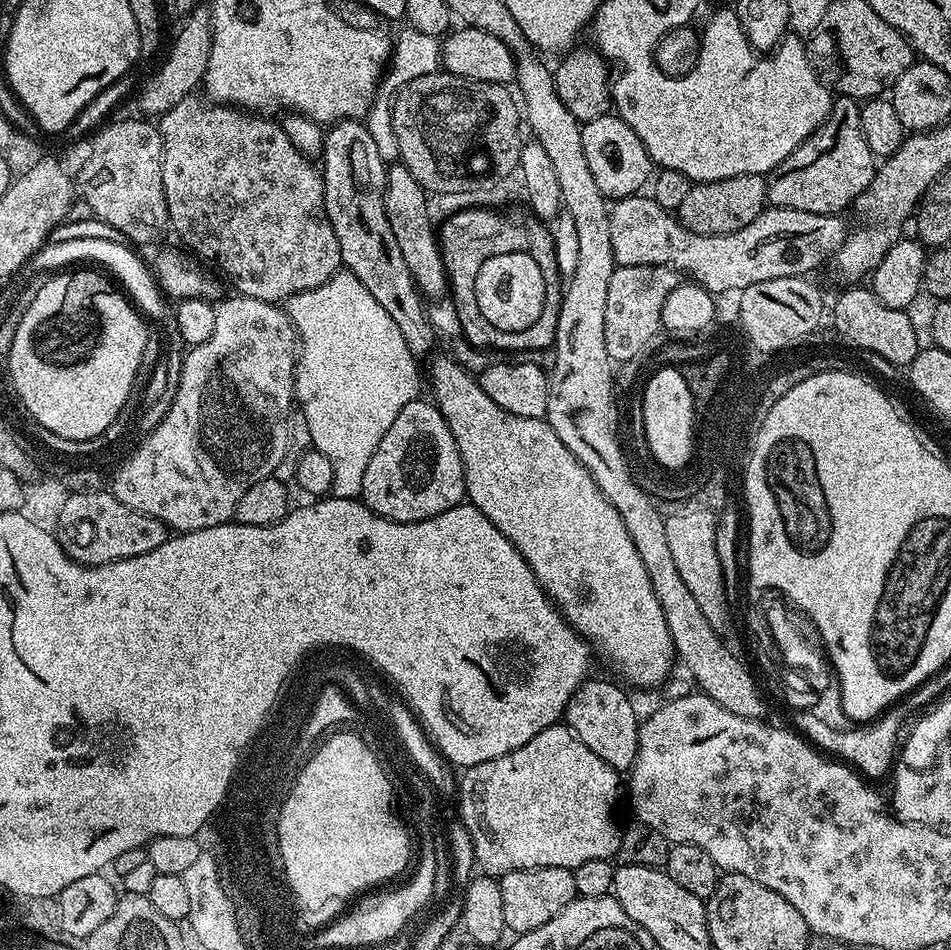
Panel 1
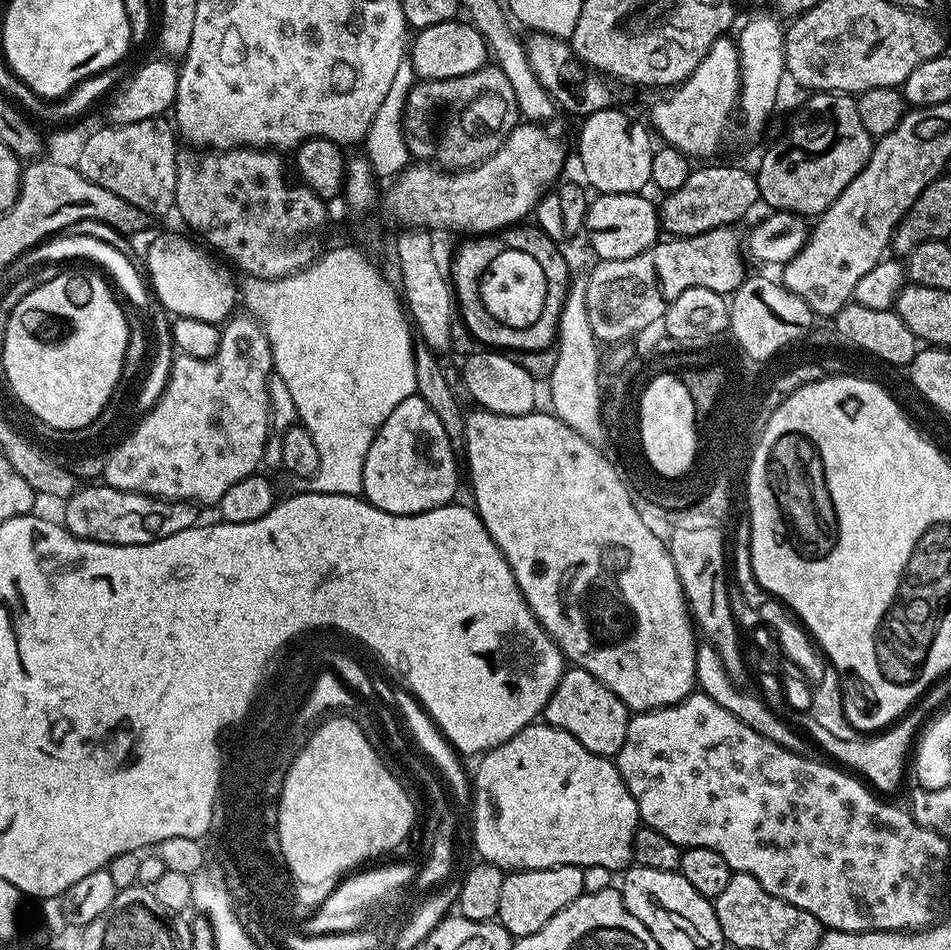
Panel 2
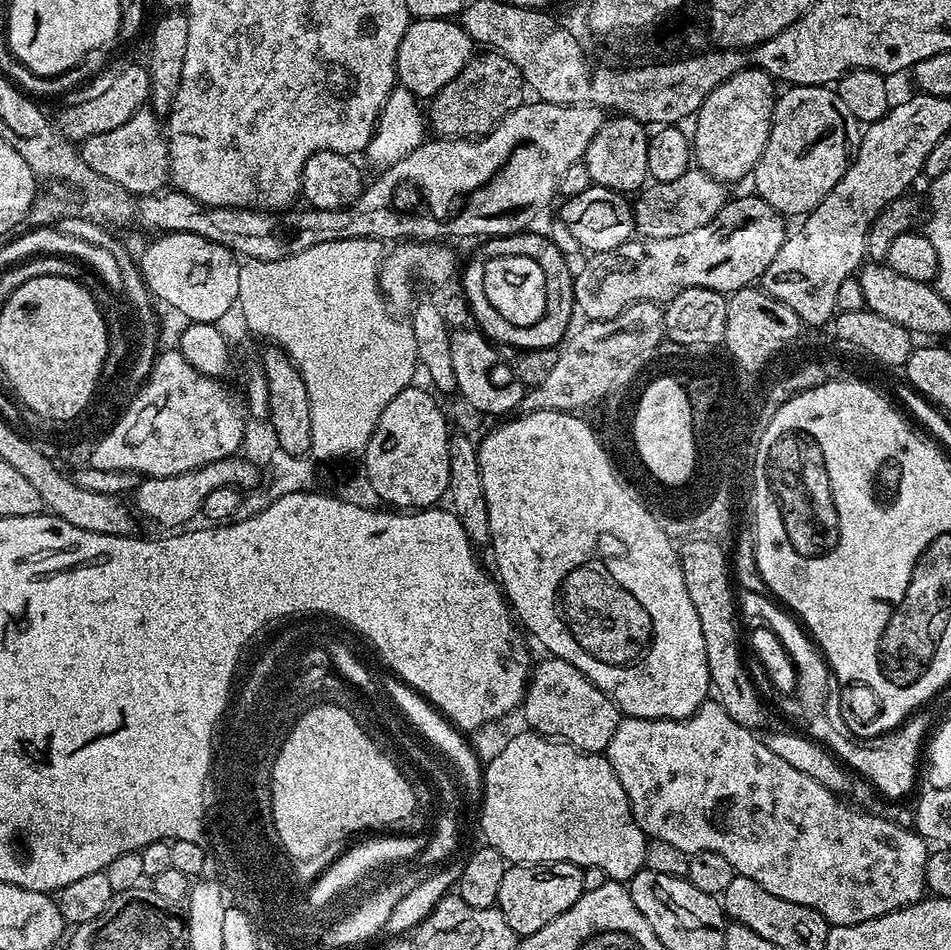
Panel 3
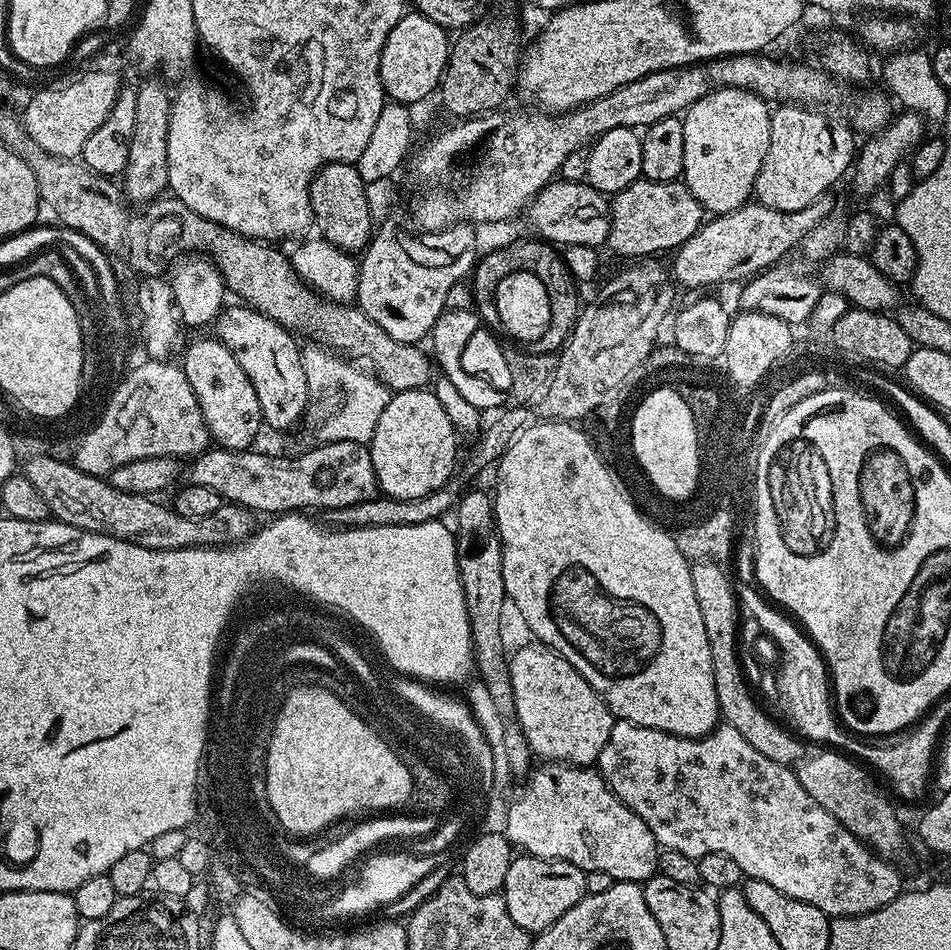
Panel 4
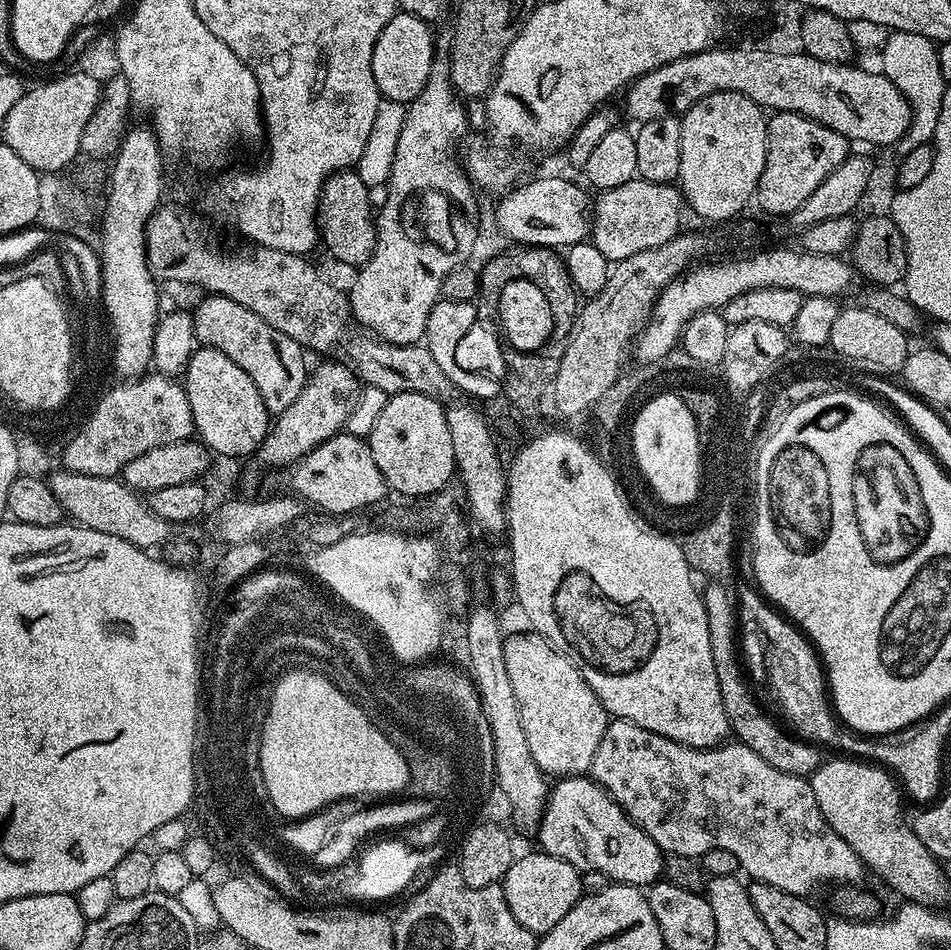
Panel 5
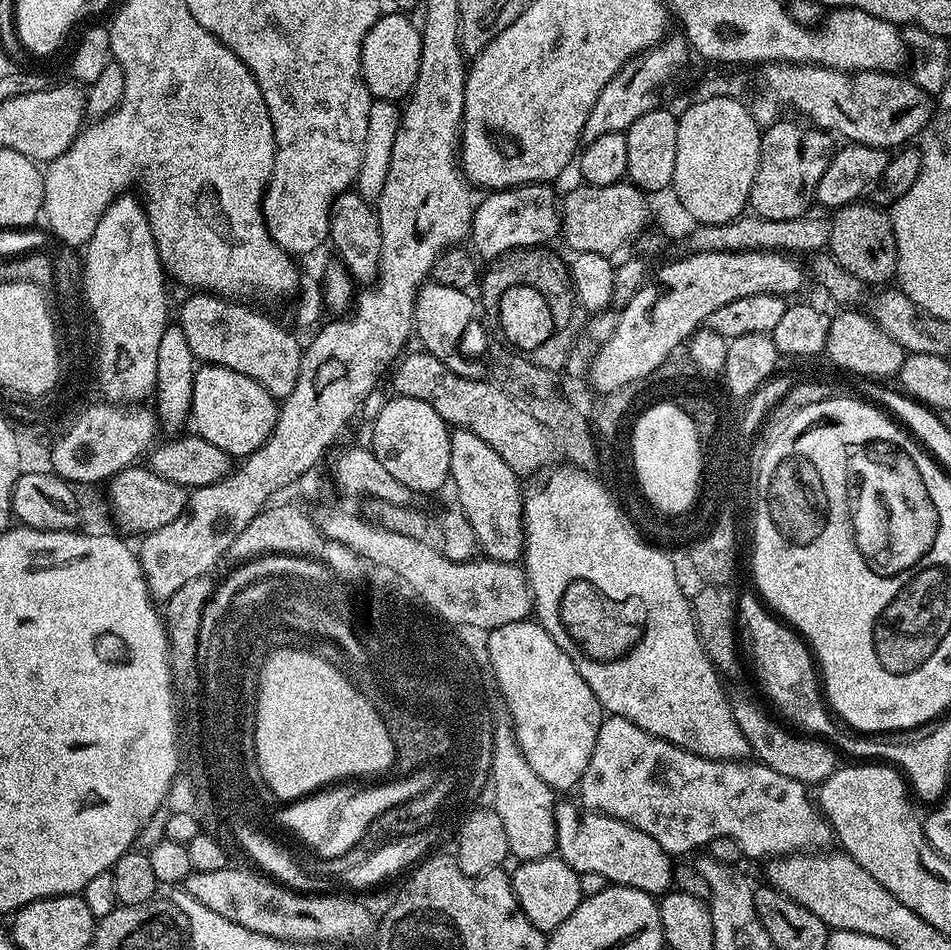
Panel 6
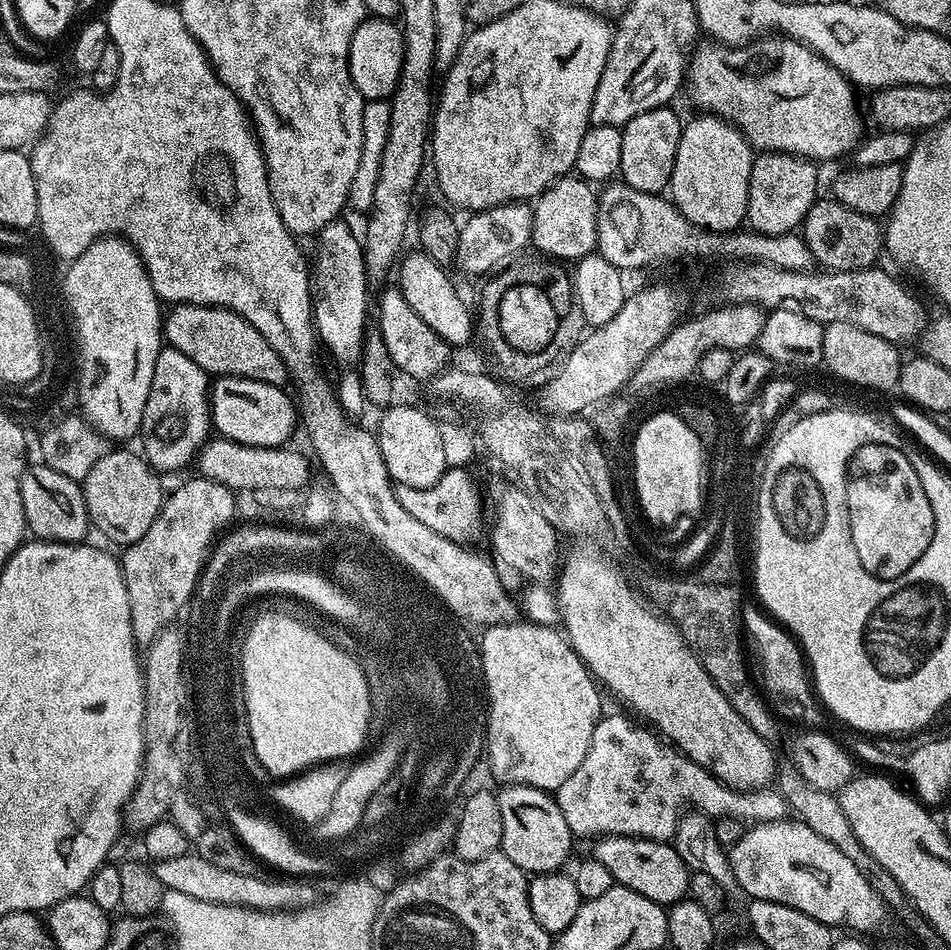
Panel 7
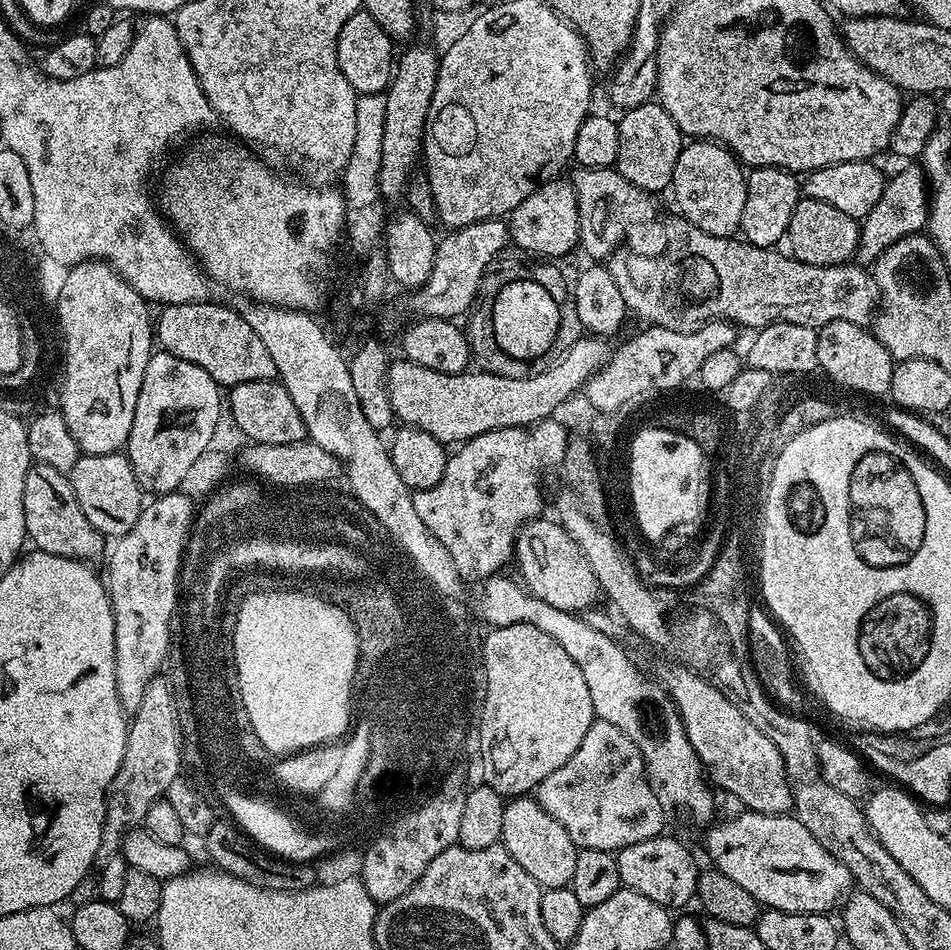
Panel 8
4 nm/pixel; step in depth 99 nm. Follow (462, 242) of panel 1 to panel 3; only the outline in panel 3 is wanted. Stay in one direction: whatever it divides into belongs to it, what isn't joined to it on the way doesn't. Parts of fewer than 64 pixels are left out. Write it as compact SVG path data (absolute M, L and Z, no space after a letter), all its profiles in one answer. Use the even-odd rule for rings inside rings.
M525 230L516 232L513 236L494 236L485 239L481 243L484 245L469 258L468 265L465 268L463 265L462 268L462 276L464 272L462 295L468 301L468 309L472 312L473 321L479 322L480 319L488 320L496 316L494 306L490 306L490 298L486 298L486 286L484 285L486 266L489 262L503 256L521 256L522 258L534 258L534 262L538 262L538 266L542 266L542 274L546 278L546 310L540 321L532 328L499 326L500 328L487 329L486 332L489 341L495 342L497 345L509 344L510 347L520 348L519 350L524 352L556 348L569 335L568 323L572 320L572 312L574 316L577 311L576 299L574 298L574 268L568 265L571 264L569 257L557 248L548 234L543 231L542 233L532 231Z

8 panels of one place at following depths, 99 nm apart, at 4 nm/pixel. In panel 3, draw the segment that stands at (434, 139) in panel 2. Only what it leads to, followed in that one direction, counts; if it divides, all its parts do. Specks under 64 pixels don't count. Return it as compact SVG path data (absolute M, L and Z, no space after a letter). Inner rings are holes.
M495 50L481 52L484 53L473 55L468 65L431 97L426 120L437 137L479 138L491 132L502 117L525 103L526 85L518 68Z

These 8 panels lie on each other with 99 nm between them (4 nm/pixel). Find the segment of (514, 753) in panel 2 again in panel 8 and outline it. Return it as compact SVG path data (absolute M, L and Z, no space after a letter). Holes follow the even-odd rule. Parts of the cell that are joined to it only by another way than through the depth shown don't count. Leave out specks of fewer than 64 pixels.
M661 834L626 846L615 853L615 857L623 887L638 894L646 894L650 902L658 902L669 910L684 910L688 903L693 903L698 867L696 868L696 860L692 857L691 850L682 841Z

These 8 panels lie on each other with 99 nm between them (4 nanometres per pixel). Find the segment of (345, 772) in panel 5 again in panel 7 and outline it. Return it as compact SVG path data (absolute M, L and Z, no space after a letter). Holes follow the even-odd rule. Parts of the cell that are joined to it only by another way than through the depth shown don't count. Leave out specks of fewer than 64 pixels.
M268 610L257 615L242 645L242 659L248 669L248 708L250 724L254 729L253 750L273 778L291 778L329 762L347 761L347 756L354 755L370 740L368 696L362 694L360 673L325 640L314 638L313 633L300 628L300 625L290 623L287 611Z

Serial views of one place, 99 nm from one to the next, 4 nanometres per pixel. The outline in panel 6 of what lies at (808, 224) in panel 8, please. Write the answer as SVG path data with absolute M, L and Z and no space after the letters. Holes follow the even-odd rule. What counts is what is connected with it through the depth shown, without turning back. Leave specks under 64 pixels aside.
M864 203L846 204L831 213L827 251L831 252L832 257L843 268L850 270L850 274L854 274L854 278L861 280L865 286L872 286L872 284L884 286L895 277L898 258L892 217L885 209L883 212L872 204Z

